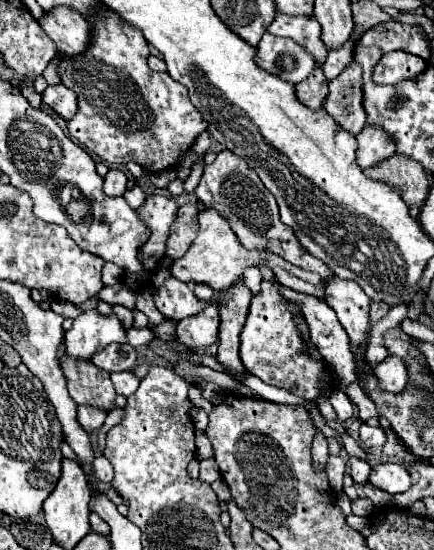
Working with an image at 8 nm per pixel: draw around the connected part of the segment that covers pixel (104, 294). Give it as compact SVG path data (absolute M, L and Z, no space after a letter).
M121 282L113 286L105 286L103 290L97 294L93 300L88 300L83 304L78 304L83 310L89 310L95 308L99 300L108 302L110 305L120 304L130 310L136 308L136 297L135 292L125 288Z

